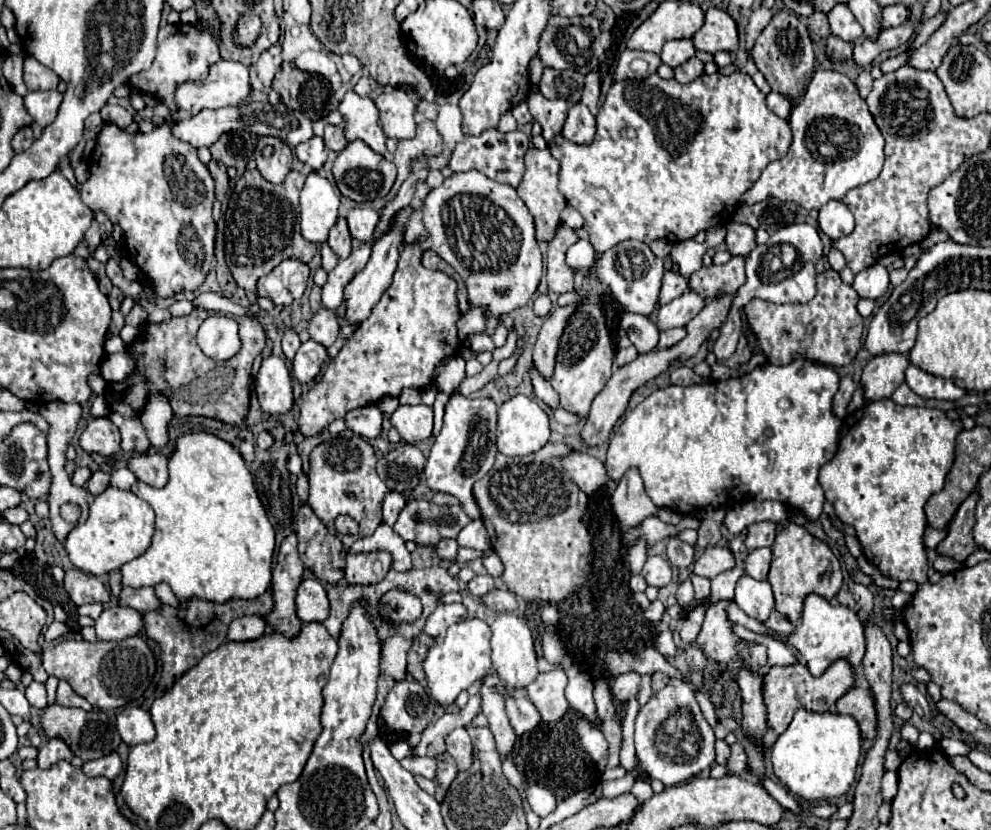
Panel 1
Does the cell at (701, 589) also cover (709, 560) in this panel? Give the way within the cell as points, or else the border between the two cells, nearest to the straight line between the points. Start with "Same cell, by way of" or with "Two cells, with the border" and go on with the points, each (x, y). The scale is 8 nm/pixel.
Two cells, with the border (692, 573), (695, 573), (697, 576), (702, 576), (703, 578), (708, 578), (710, 581)

